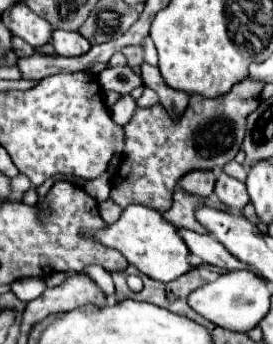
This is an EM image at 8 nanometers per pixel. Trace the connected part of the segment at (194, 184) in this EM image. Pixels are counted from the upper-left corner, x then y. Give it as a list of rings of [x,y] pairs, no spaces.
[[[191,170],[187,172],[179,184],[191,192],[191,194],[199,194],[199,196],[209,196],[215,188],[215,172],[213,170]]]

